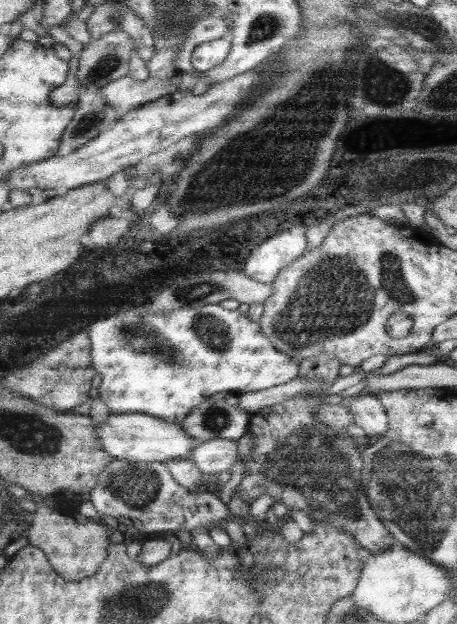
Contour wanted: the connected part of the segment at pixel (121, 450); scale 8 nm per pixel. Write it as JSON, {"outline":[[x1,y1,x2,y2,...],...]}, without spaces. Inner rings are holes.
{"outline":[[110,412,103,423,95,425,95,434,101,450,112,459,121,459,129,463,167,463,175,459,188,459,187,455,193,449,191,436,174,422,161,418,136,413]]}

